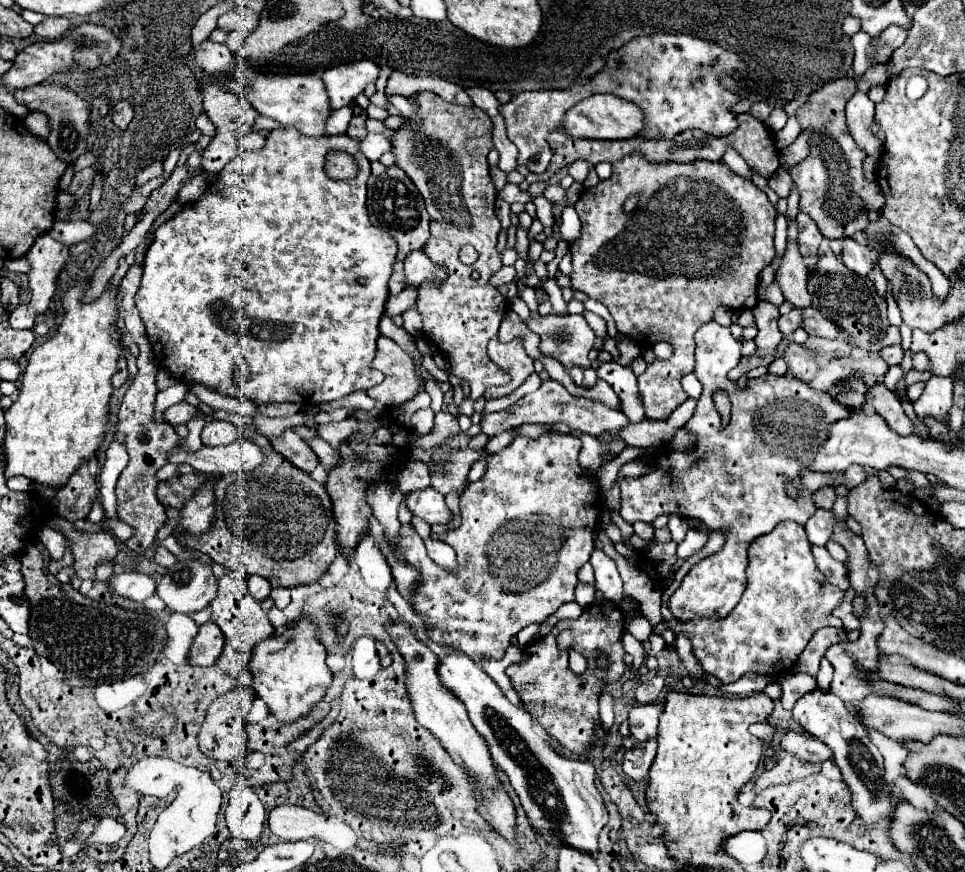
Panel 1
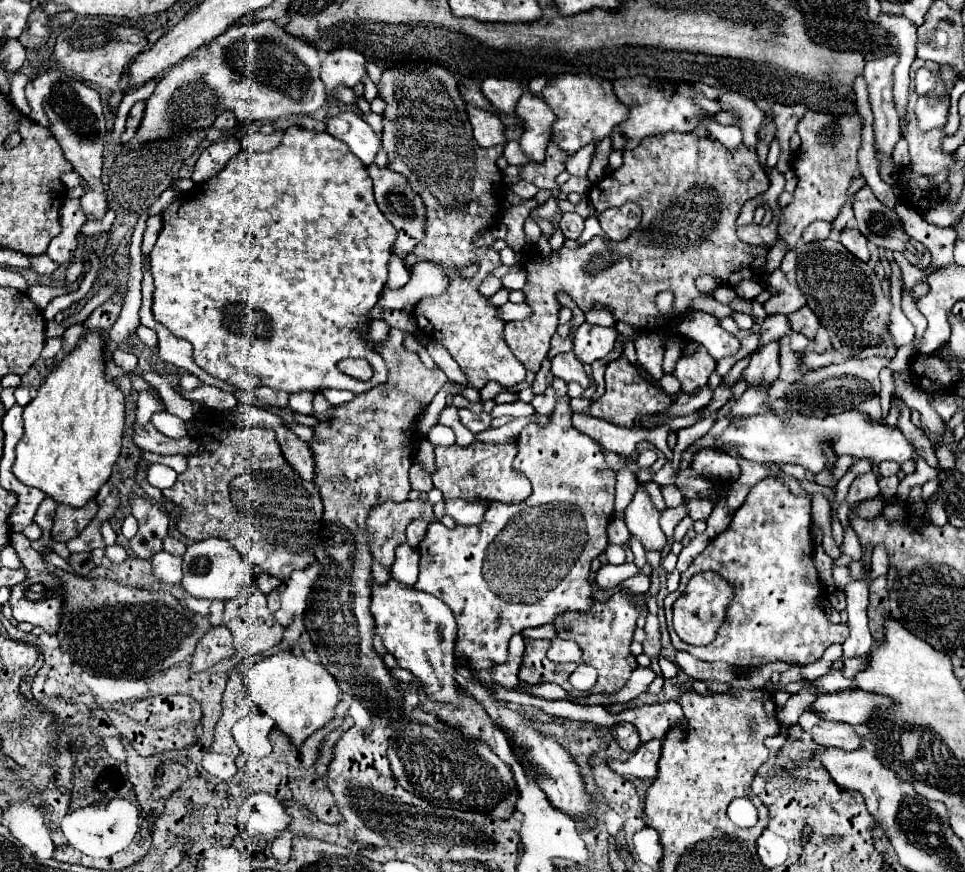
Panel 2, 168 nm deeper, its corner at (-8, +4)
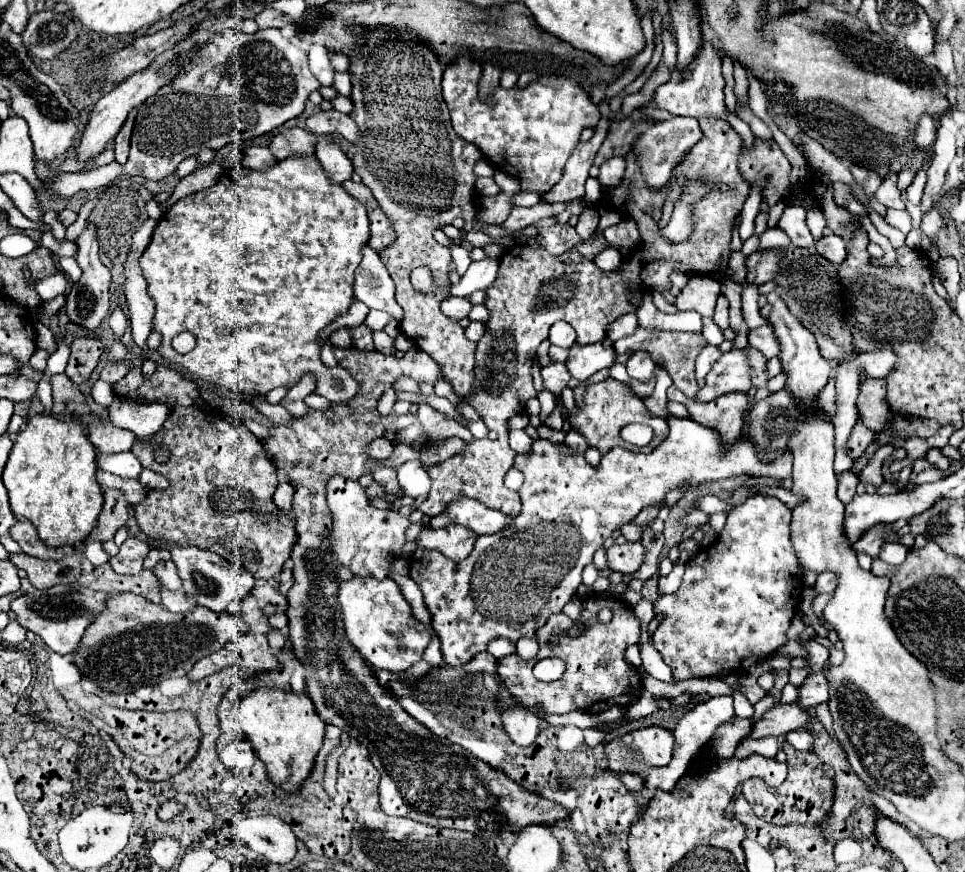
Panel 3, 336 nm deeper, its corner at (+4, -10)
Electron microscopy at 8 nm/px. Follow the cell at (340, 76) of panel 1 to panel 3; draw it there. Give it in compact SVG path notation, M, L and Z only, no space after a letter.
M312 44L308 48L308 60L310 60L310 70L318 78L318 82L322 86L332 86L336 70L334 70L334 66L330 62L330 52L326 50L326 46Z

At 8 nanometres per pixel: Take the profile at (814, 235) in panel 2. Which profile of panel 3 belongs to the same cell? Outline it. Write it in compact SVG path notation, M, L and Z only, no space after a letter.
M802 208L786 210L778 224L790 236L792 246L812 248L816 244L816 240L812 238L812 234L810 234L810 230L806 226L806 210L802 210Z

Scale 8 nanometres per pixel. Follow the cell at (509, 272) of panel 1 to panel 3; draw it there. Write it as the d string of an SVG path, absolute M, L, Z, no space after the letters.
M448 298L442 302L442 312L456 320L466 318L470 310L472 310L472 302L468 298Z

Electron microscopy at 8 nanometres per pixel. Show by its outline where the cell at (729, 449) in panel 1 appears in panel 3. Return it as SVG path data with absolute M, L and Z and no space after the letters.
M640 540L614 544L612 548L608 548L608 562L614 572L634 574L644 564L644 558L646 558L646 548L642 546Z

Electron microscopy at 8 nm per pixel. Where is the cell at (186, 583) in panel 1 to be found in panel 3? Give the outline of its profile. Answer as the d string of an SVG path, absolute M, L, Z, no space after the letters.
M152 540L152 542L156 548L168 548L170 550L172 560L178 568L178 576L182 578L184 594L188 598L194 598L198 606L206 606L214 612L224 612L230 602L242 600L246 594L250 594L250 590L254 586L254 578L248 570L244 570L242 566L238 566L226 558L220 558L214 552L200 550L194 546L182 548L182 546L170 546L166 542L156 542L156 540Z

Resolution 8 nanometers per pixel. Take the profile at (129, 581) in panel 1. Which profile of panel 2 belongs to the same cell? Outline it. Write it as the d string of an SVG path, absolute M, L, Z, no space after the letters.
M158 552L152 558L152 574L166 584L178 584L182 580L182 556L174 556L170 552Z

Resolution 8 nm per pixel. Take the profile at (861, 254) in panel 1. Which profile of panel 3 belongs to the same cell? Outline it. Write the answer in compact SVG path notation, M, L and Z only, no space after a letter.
M834 234L830 236L822 236L818 242L816 242L816 250L818 254L822 254L826 260L834 262L834 264L842 264L846 260L846 242Z

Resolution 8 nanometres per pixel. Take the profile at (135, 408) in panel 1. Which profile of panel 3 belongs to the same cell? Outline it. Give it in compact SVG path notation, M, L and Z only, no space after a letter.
M130 536L120 546L120 552L114 558L110 558L110 566L118 574L138 574L142 572L142 562L148 556L148 552L150 546L144 540L140 540L138 536Z

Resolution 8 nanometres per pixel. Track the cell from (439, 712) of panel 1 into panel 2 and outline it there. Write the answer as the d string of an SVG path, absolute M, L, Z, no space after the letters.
M394 578L386 584L372 584L372 616L376 620L376 632L382 638L386 650L398 660L402 668L412 672L426 694L434 700L452 702L458 700L458 682L454 668L454 614L442 600L406 586Z

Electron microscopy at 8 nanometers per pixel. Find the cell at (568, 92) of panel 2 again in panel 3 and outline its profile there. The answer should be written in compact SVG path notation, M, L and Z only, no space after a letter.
M458 58L454 66L444 70L442 90L456 134L476 144L500 170L520 178L522 190L538 194L550 190L562 178L564 164L580 142L580 132L598 124L596 104L576 82L550 76L528 84L524 90L516 86L510 90L498 88L488 102L482 102L476 98L480 74L482 68L470 58Z

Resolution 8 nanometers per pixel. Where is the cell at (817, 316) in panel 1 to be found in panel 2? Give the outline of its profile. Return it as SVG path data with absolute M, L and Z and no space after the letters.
M802 306L798 312L792 312L792 314L788 316L788 320L790 320L792 332L800 332L800 334L808 336L810 340L816 336L816 332L818 332L818 328L820 328L818 318L814 316L814 312L812 312L808 306Z

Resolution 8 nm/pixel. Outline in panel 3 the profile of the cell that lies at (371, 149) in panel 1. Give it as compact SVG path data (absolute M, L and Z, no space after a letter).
M322 134L316 142L316 158L322 162L322 168L326 174L330 174L332 182L342 184L344 180L350 180L354 174L352 160L344 154L340 144L334 140L334 134Z

